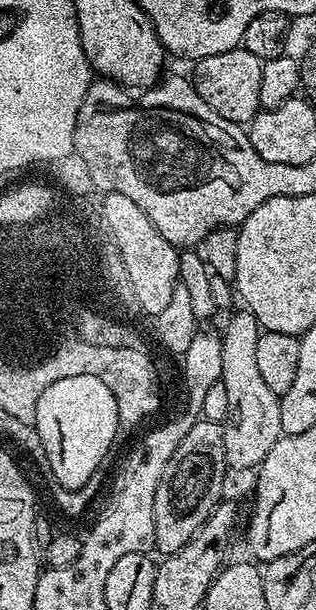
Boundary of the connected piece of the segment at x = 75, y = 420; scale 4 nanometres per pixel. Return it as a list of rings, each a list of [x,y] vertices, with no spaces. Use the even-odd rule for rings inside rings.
[[[70,372],[62,380],[56,380],[56,384],[44,388],[44,396],[40,396],[36,404],[33,426],[43,442],[53,481],[68,490],[88,484],[93,473],[110,458],[109,449],[117,435],[117,422],[116,398],[96,376]]]

